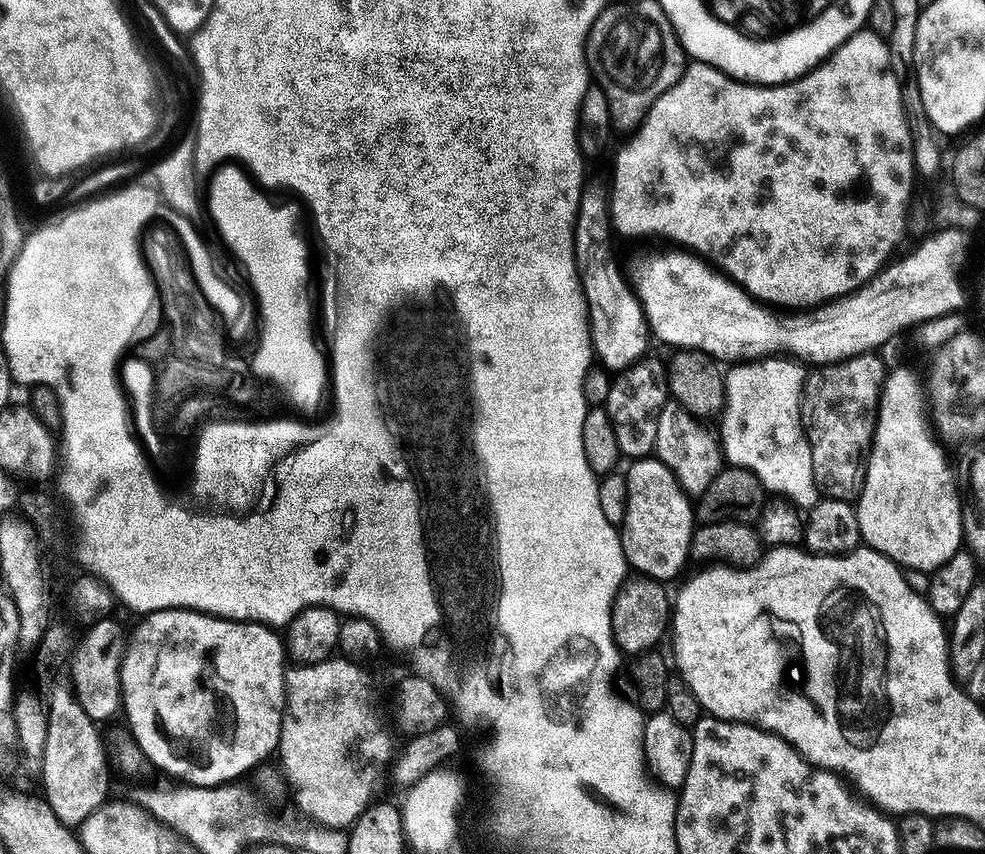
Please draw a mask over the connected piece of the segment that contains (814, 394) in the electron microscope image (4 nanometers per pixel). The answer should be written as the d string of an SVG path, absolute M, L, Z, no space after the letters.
M863 352L857 356L851 356L845 360L839 360L833 364L821 364L813 367L805 375L804 391L800 394L800 425L804 427L804 436L810 446L810 462L814 472L814 482L819 486L821 493L829 500L855 501L859 497L862 486L864 485L864 470L866 467L866 454L872 450L872 439L876 433L876 412L880 409L880 390L886 375L886 367L879 360L876 352Z

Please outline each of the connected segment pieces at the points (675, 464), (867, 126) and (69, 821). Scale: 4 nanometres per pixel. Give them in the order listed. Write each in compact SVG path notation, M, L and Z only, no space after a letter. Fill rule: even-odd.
M675 402L664 405L658 418L658 434L654 449L655 459L676 475L680 489L687 492L689 497L698 498L714 482L722 467L722 449L717 433L707 428L707 423L692 416L684 407Z
M867 26L861 28L859 32L855 32L850 38L846 38L846 42L842 42L830 55L820 61L815 68L811 68L806 75L800 76L796 80L787 80L784 84L746 84L742 80L736 80L732 76L727 76L725 72L709 64L701 64L699 62L689 63L684 69L682 78L678 78L678 82L674 82L674 86L670 86L670 90L666 90L666 94L662 94L654 102L654 106L650 106L650 110L639 128L635 129L625 140L628 141L621 146L620 153L616 156L616 165L612 168L610 211L612 214L613 229L615 229L619 235L621 232L624 236L665 236L666 239L673 240L673 242L676 243L673 245L683 246L685 249L691 250L695 255L701 258L707 258L719 271L723 272L728 279L740 285L740 287L752 295L754 299L769 306L775 306L777 309L812 310L819 305L828 303L830 300L838 299L839 296L844 296L847 292L853 292L855 288L861 288L865 282L872 279L877 272L881 271L881 269L889 263L890 257L893 255L891 252L899 246L900 239L906 236L910 203L913 201L912 179L917 179L918 176L916 163L912 157L912 131L906 122L906 114L902 110L900 83L898 82L898 78L894 78L894 70L890 66L888 41L885 37L874 34L871 28Z
M67 683L56 684L46 692L46 707L48 725L42 769L42 795L50 810L54 810L58 822L76 830L86 822L86 818L90 818L90 814L94 814L94 810L98 810L98 806L109 799L110 758L106 753L105 741L104 744L100 741L97 721L90 719L86 710L82 710Z

